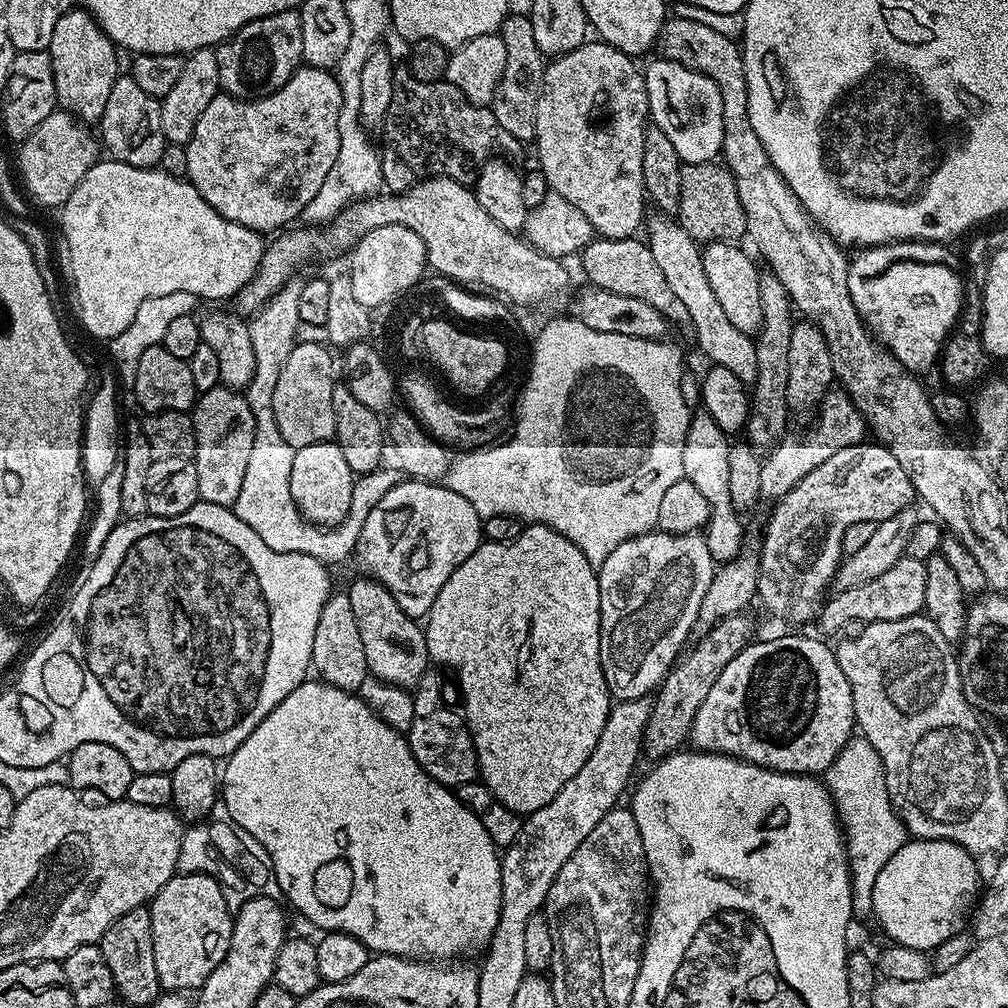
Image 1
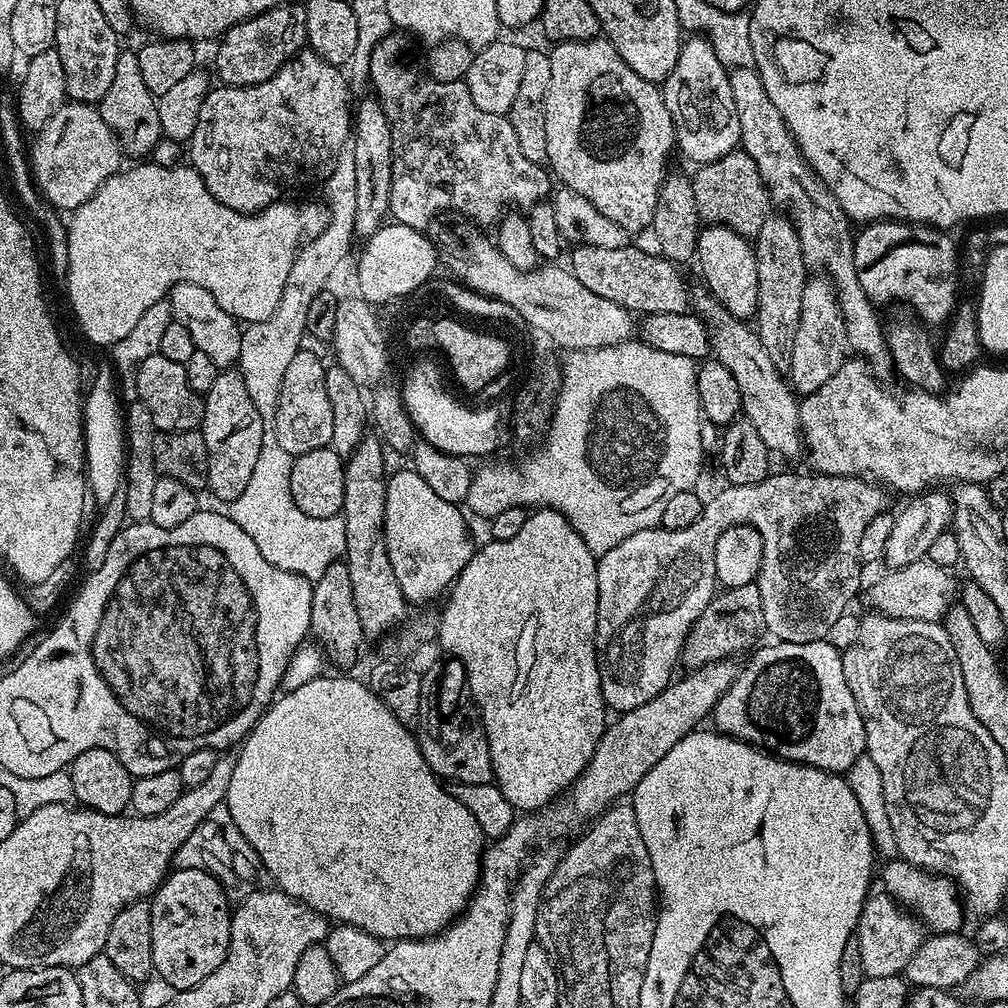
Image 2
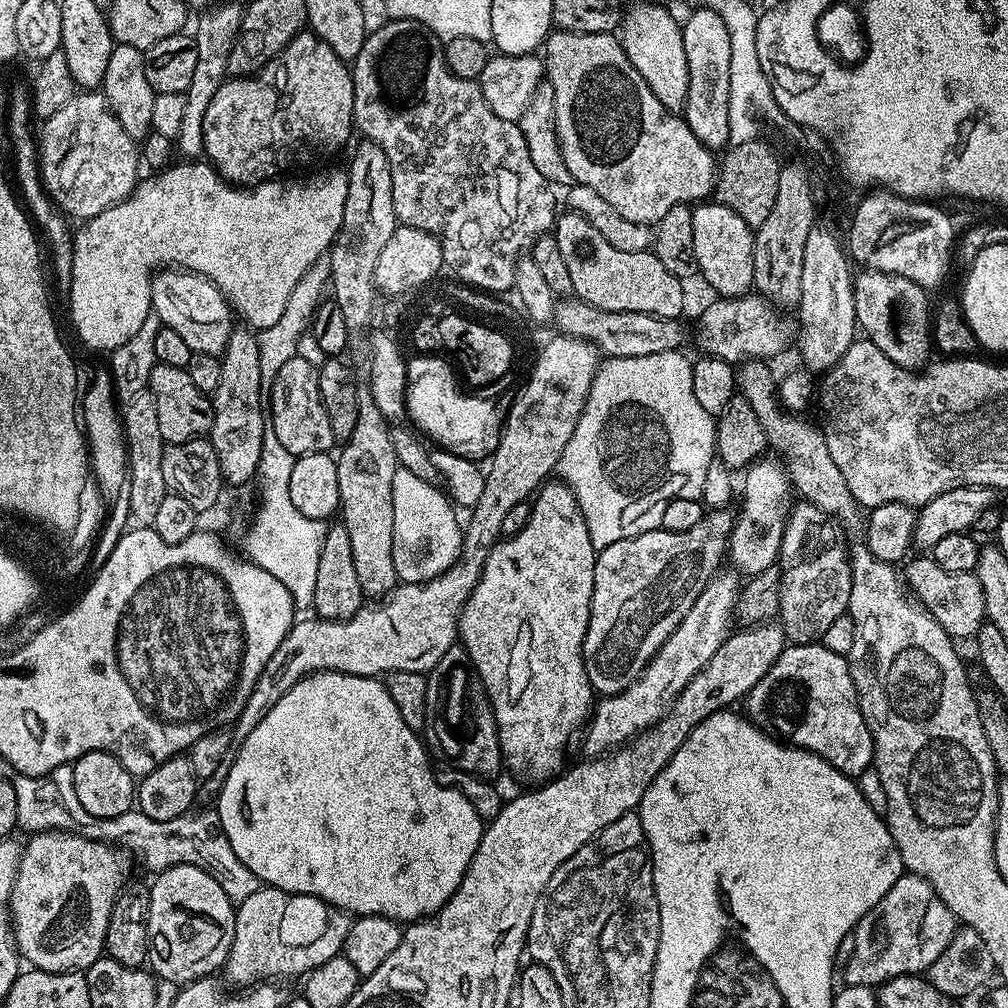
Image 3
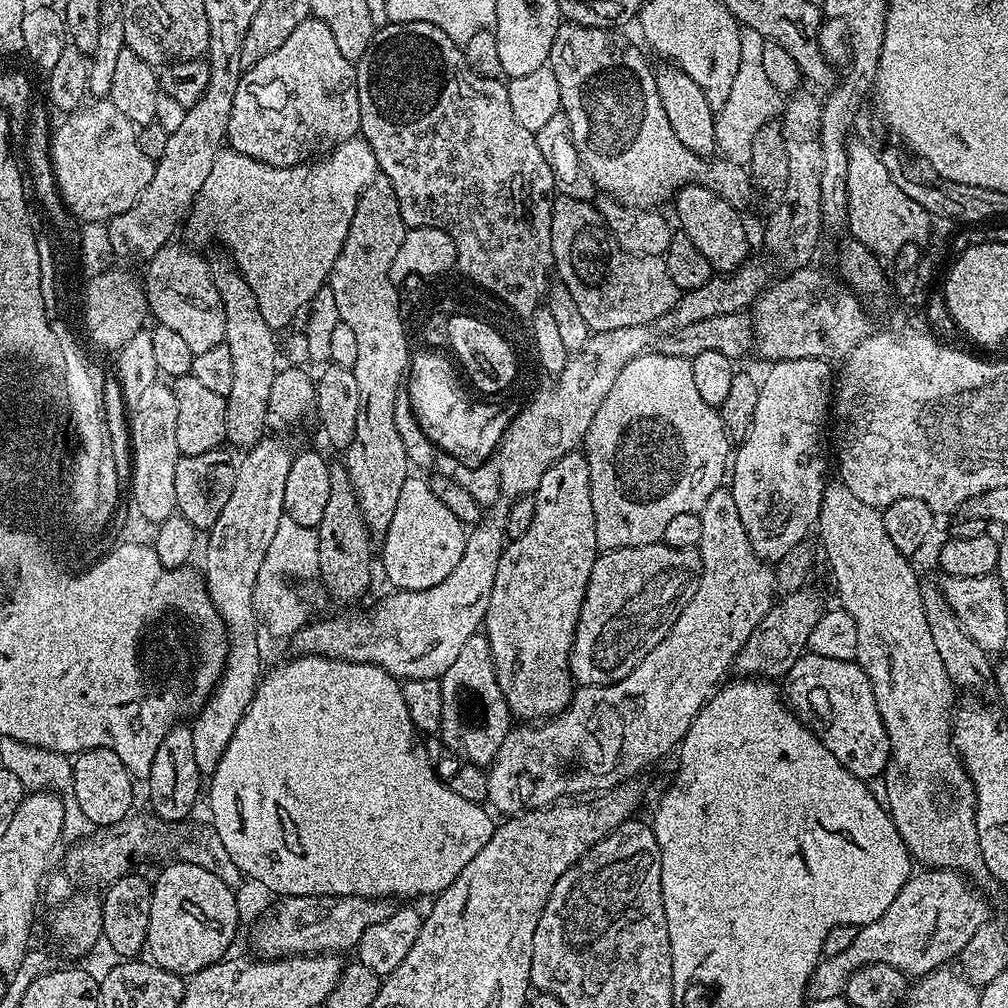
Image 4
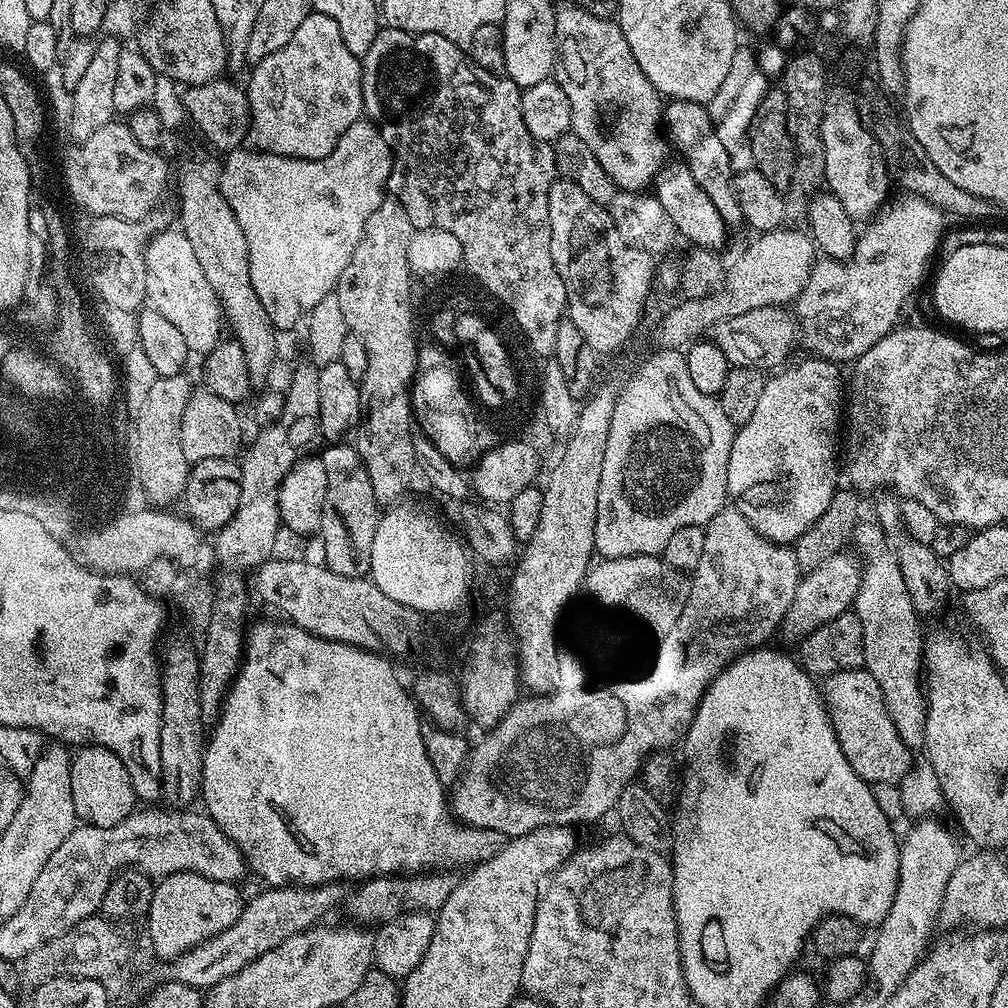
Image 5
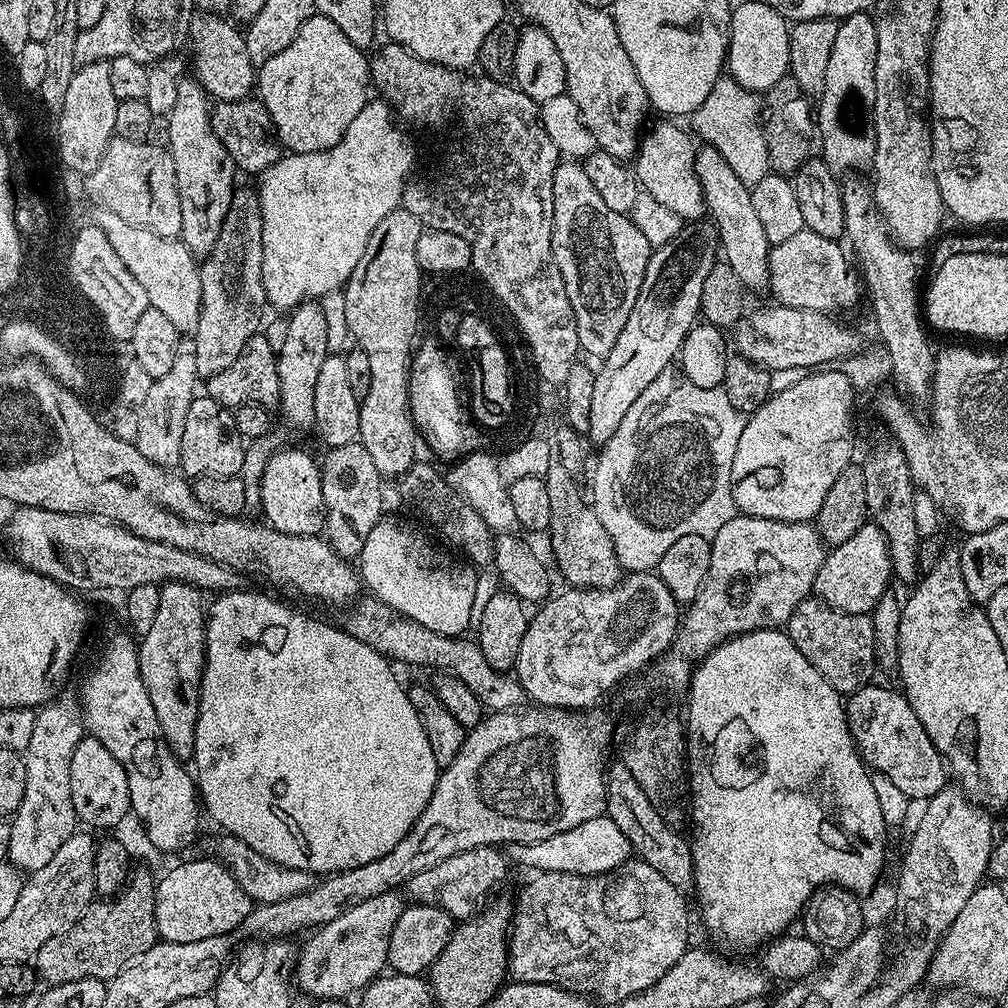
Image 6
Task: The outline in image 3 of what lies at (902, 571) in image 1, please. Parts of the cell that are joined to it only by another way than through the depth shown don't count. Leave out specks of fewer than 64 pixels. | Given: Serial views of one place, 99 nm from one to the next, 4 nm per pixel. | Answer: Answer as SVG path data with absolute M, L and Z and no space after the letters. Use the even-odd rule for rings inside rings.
M924 554L921 560L909 559L906 567L909 593L923 604L926 611L938 622L938 626L942 626L942 630L946 630L946 634L953 638L975 637L976 631L986 623L984 595L976 573L954 574L954 570L942 570L942 566L938 566L938 562L934 562L928 554Z

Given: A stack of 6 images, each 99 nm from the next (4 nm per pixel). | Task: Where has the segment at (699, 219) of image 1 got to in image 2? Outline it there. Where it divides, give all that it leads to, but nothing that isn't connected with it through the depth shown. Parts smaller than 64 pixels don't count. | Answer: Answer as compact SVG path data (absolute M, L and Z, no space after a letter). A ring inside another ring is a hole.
M737 150L718 158L709 164L701 164L695 169L696 176L691 177L694 186L694 202L696 212L700 215L701 221L705 225L724 224L728 228L733 228L738 234L754 238L762 230L762 222L770 215L770 197L768 189L765 188L762 178L758 174L758 166L754 158L750 158L743 150Z

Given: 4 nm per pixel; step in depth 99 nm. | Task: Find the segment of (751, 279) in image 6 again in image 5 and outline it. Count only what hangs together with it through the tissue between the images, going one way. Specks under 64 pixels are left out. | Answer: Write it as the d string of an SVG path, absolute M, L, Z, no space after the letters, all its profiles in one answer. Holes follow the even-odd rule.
M672 100L669 105L669 108L667 105L663 109L662 124L666 129L666 136L671 147L675 151L676 148L680 151L679 159L690 170L690 174L694 174L698 186L702 186L702 190L706 190L710 202L714 202L714 210L718 210L718 214L722 214L724 223L729 226L743 225L744 215L742 206L736 197L736 182L730 166L730 154L726 154L726 149L722 147L722 142L718 139L707 107L689 100Z

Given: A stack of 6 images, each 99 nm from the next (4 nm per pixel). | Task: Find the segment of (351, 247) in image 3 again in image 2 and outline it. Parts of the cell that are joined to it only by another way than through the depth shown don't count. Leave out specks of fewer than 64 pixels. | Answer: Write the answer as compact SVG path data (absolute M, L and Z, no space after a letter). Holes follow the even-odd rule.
M375 98L364 100L354 112L350 133L350 151L354 158L356 175L356 213L354 214L355 235L360 238L373 236L385 223L392 181L392 135L390 122Z

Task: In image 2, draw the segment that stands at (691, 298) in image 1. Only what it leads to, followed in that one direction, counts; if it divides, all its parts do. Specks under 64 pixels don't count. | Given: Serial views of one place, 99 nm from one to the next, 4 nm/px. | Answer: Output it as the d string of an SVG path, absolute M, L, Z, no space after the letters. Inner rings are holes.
M703 295L697 300L695 297L694 311L708 327L711 355L719 364L726 366L726 370L734 374L734 382L738 382L743 419L752 423L762 442L766 442L768 451L777 457L796 456L799 452L801 455L802 437L797 393L776 369L770 354L766 354L766 349L762 347L762 338L758 338L755 327L729 314L712 295Z

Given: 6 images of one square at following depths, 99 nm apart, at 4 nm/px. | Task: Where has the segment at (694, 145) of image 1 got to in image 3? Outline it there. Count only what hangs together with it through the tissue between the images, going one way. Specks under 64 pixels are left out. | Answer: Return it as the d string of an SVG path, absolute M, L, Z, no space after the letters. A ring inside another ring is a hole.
M701 6L697 12L690 13L682 27L686 62L690 70L690 90L682 115L690 130L694 130L694 134L707 148L720 150L728 144L730 34L726 30L726 22L722 22L720 15L707 6Z

